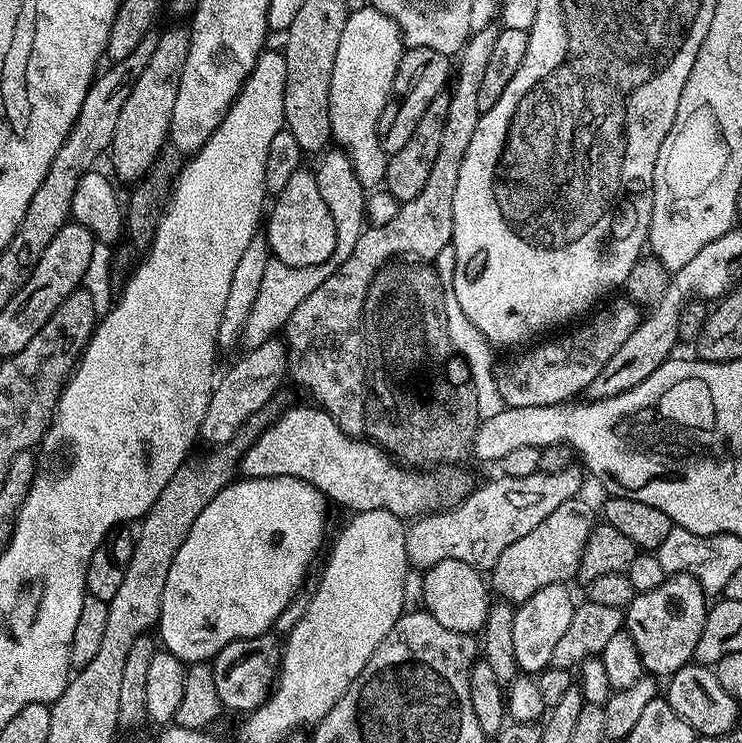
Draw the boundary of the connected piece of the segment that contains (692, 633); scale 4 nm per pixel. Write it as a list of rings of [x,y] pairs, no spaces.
[[[669,575],[658,590],[641,592],[629,602],[624,612],[624,628],[644,663],[645,673],[670,678],[695,657],[698,638],[708,617],[706,593],[689,575]]]

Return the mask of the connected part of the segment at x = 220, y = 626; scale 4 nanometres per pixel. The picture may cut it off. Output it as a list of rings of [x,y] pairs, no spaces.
[[[267,476],[257,480],[240,478],[222,489],[206,505],[202,514],[198,514],[194,526],[190,526],[190,534],[186,534],[182,546],[178,546],[178,554],[174,554],[174,562],[170,562],[170,574],[166,574],[166,590],[162,590],[162,606],[158,621],[158,640],[163,651],[174,654],[183,660],[185,665],[203,664],[211,661],[213,656],[220,653],[222,646],[226,646],[230,642],[265,635],[275,625],[277,618],[282,613],[289,611],[291,604],[288,603],[291,602],[292,595],[299,590],[300,582],[304,578],[304,571],[308,568],[308,562],[315,556],[316,550],[320,546],[324,504],[326,505],[326,498],[320,491],[293,476]]]

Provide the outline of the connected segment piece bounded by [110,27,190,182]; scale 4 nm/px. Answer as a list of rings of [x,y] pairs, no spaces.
[[[168,28],[160,32],[158,46],[146,62],[146,70],[134,82],[130,98],[118,114],[118,126],[114,130],[110,157],[112,168],[124,180],[137,182],[147,174],[166,145],[172,126],[174,98],[178,98],[178,82],[182,82],[182,66],[186,66],[186,54],[190,54],[190,31],[184,28]]]

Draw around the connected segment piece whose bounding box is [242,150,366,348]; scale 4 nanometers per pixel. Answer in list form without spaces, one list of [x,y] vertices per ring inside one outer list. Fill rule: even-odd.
[[[344,150],[332,151],[325,151],[319,157],[320,165],[315,165],[314,171],[318,191],[322,193],[326,206],[330,206],[330,214],[334,218],[334,230],[336,231],[334,254],[330,254],[330,258],[326,258],[326,262],[318,266],[306,266],[305,268],[286,266],[280,260],[269,259],[266,274],[262,274],[261,289],[258,291],[244,328],[242,340],[248,348],[262,346],[283,329],[284,323],[290,318],[290,314],[294,314],[294,310],[298,310],[301,302],[310,298],[310,294],[314,294],[314,290],[318,290],[318,286],[322,286],[322,282],[326,282],[326,278],[330,278],[330,274],[334,274],[334,270],[338,270],[338,266],[342,266],[346,258],[350,258],[350,250],[354,250],[354,242],[358,242],[361,232],[366,227],[364,183],[358,178],[348,153]]]

